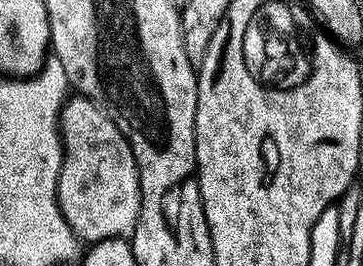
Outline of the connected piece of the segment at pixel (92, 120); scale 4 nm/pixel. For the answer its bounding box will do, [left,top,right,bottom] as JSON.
[57,95,141,242]

